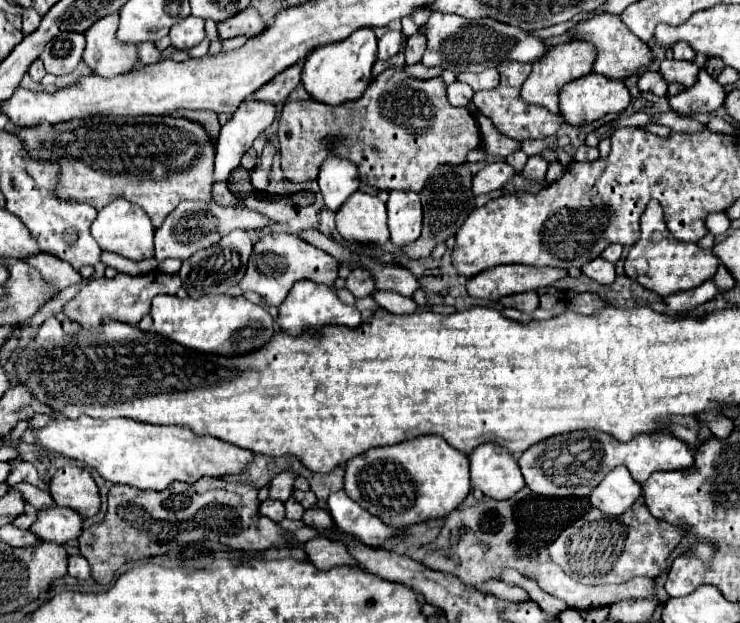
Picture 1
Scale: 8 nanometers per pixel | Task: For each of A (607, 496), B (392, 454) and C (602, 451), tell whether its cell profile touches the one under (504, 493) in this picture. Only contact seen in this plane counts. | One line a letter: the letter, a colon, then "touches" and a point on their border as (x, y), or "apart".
A: apart
B: touches (469, 471)
C: touches (521, 472)

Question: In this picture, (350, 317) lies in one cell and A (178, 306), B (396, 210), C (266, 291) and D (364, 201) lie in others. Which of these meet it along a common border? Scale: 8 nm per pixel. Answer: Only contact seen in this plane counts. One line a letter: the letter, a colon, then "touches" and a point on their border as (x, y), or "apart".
A: touches (274, 323)
B: apart
C: touches (302, 280)
D: apart

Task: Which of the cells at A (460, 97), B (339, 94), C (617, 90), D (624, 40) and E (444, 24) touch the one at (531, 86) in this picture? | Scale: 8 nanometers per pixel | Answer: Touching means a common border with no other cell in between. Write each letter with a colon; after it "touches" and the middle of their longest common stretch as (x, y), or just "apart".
A: apart
B: apart
C: touches (564, 85)
D: touches (591, 44)
E: touches (541, 57)

